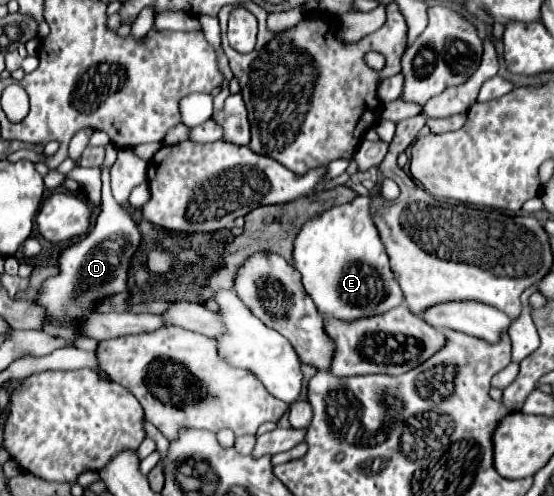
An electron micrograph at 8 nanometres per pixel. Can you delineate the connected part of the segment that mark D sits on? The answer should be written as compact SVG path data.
M102 192L102 212L88 232L88 236L72 246L68 246L60 254L60 274L48 278L40 290L36 304L44 306L52 318L58 320L58 326L46 326L44 330L62 336L62 338L78 338L74 328L74 320L86 312L92 312L94 302L108 294L124 292L126 290L126 274L130 266L130 258L140 244L140 232L132 216L114 202L110 194Z

